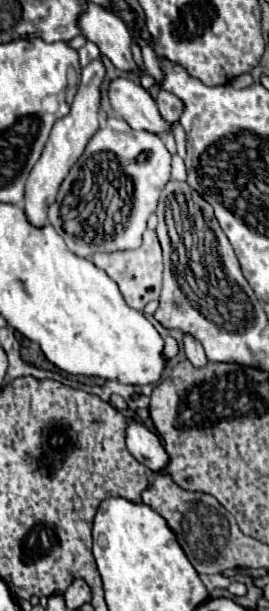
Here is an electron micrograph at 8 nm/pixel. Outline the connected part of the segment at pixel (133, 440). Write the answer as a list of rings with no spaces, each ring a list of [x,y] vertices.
[[[131,422],[127,428],[127,448],[141,464],[153,472],[165,470],[171,462],[171,456],[163,448],[161,440],[139,422]]]

